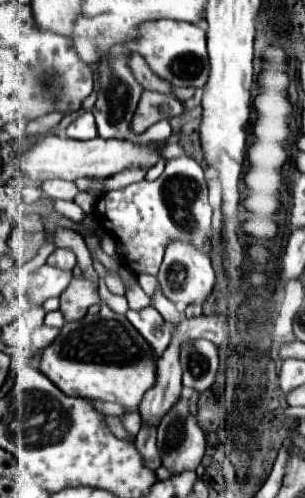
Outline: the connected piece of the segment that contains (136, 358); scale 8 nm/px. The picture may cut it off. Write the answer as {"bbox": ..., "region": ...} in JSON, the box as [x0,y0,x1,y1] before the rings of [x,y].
{"bbox":[36,304,154,410],"region":[[[102,304],[100,314],[86,314],[76,322],[66,322],[50,346],[36,354],[38,370],[48,376],[68,396],[116,402],[126,410],[138,410],[142,394],[154,386],[154,356],[146,340],[134,330],[126,316]]]}

